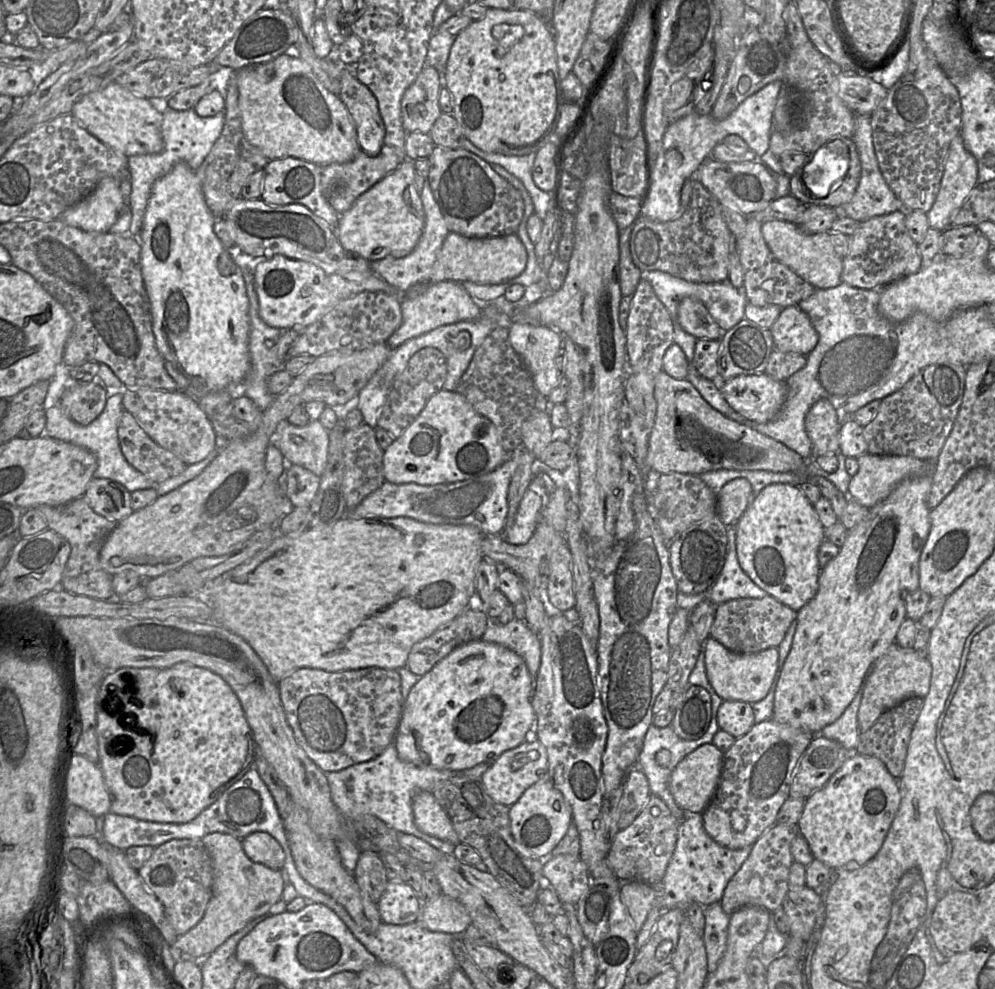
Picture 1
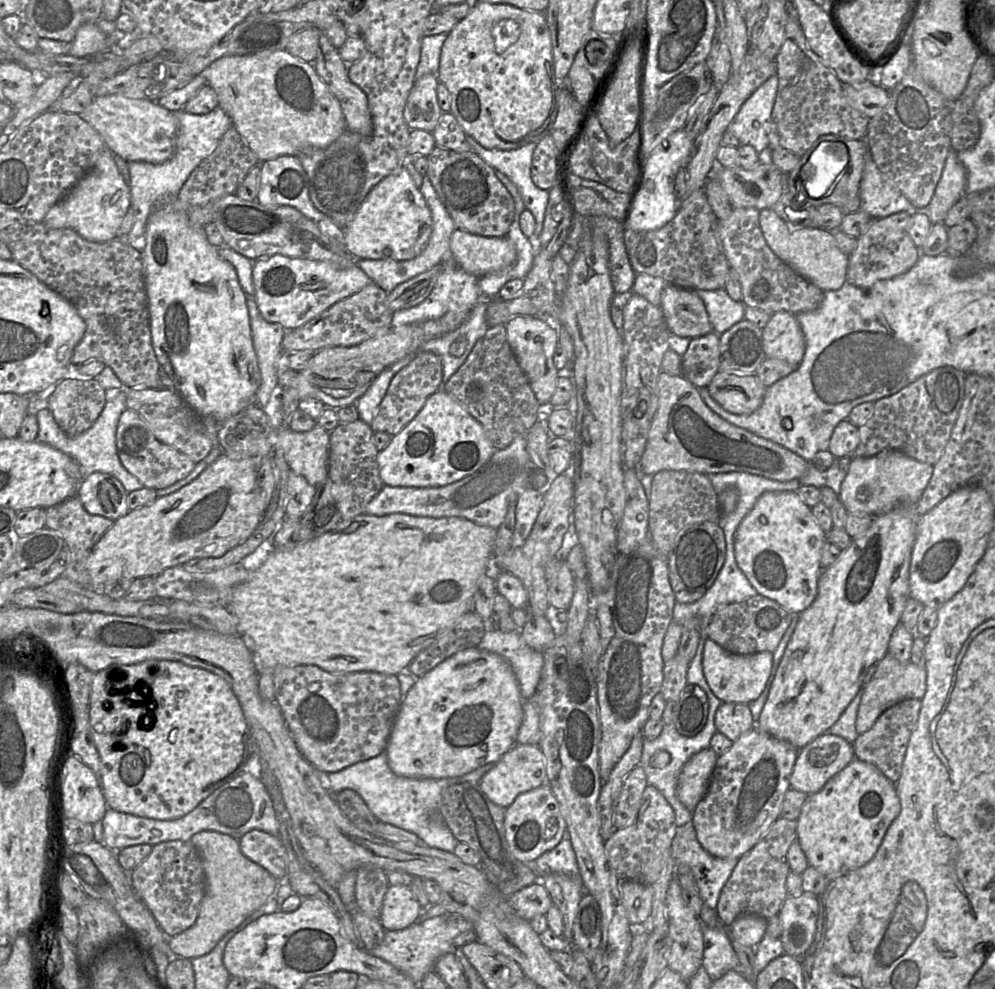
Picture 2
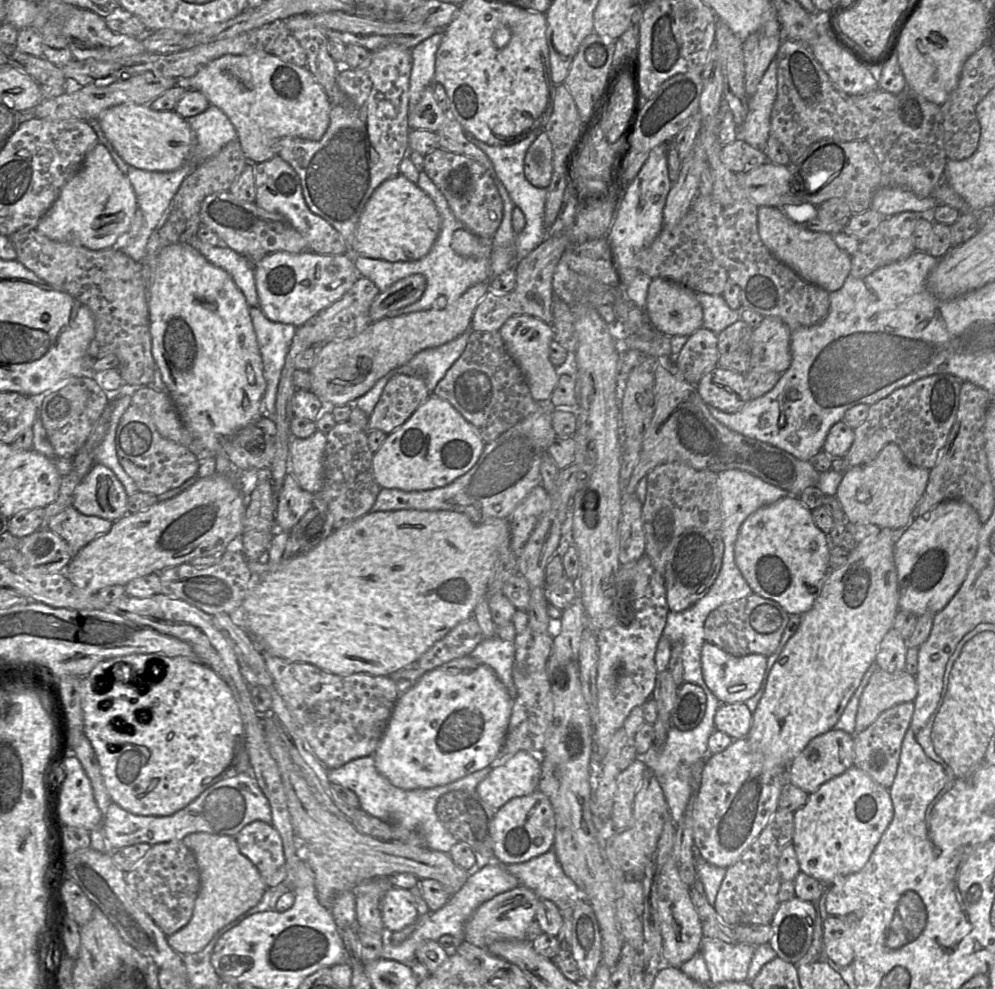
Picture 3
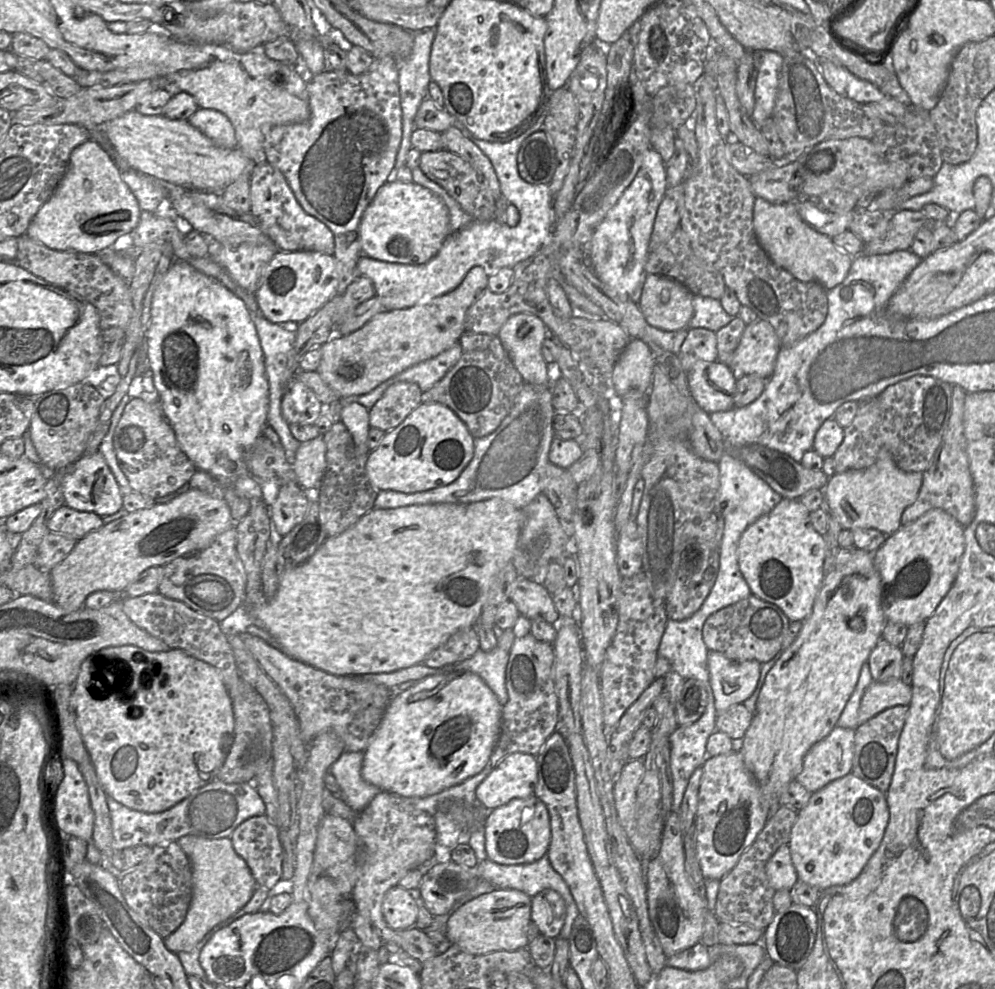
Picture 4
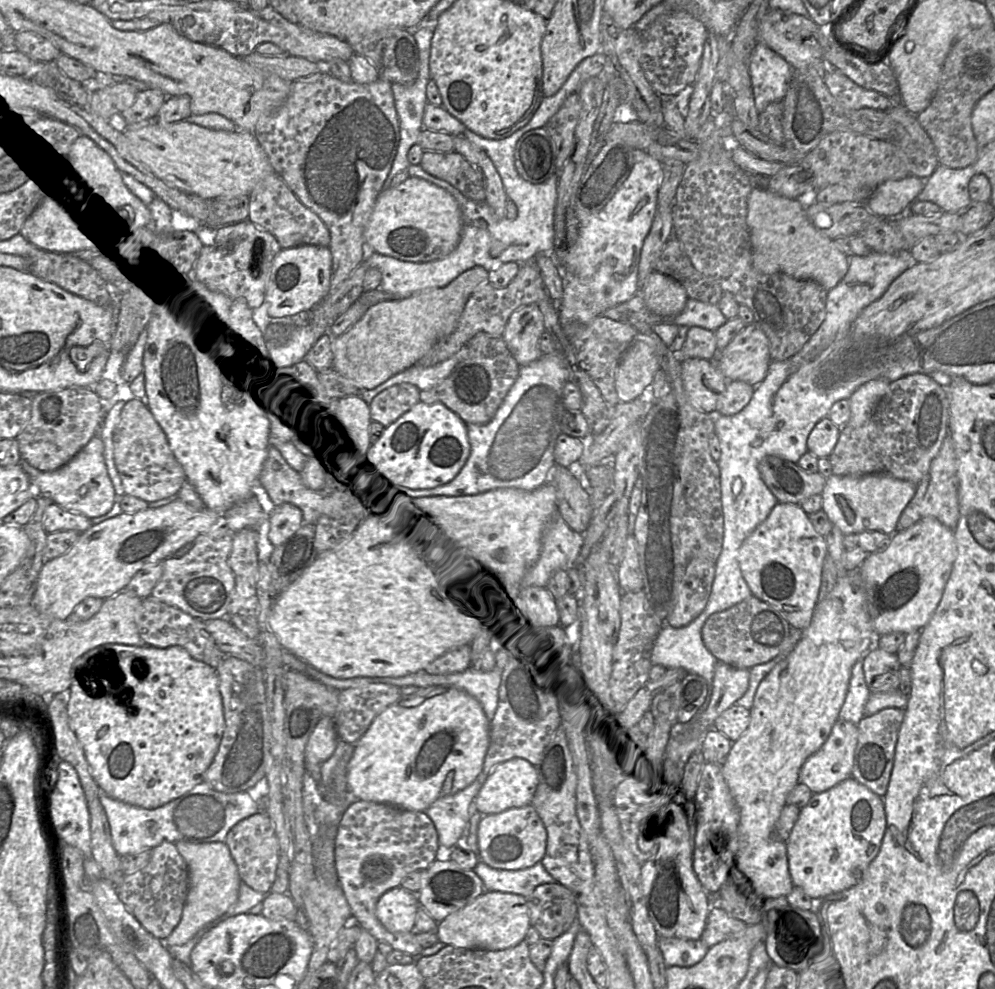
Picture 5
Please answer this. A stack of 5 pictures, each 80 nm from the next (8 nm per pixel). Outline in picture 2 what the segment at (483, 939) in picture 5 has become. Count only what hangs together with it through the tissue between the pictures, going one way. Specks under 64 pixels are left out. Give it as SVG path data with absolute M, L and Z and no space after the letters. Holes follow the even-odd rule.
M532 884L509 896L509 902L516 913L530 921L537 915L545 915L554 905L545 887Z

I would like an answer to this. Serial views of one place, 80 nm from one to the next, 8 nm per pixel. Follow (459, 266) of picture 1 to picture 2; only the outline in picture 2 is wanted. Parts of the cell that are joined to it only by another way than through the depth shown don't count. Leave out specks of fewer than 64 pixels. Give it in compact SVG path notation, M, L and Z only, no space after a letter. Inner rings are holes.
M458 229L452 234L450 249L461 268L478 278L506 270L517 258L507 237L485 237ZM435 266L401 283L388 294L386 306L391 312L396 312L419 305L429 296L440 274L441 267Z

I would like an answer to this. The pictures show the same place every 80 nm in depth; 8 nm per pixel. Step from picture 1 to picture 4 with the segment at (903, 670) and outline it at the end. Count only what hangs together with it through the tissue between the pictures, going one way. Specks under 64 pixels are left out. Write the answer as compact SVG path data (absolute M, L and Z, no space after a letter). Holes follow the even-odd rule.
M901 679L889 682L875 682L865 689L861 699L858 725L876 716L880 712L898 705L908 705L912 698L912 687Z

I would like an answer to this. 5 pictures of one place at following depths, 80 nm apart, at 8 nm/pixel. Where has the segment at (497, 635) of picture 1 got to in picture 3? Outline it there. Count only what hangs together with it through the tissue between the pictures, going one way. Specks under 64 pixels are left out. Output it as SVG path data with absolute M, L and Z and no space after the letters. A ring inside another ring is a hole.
M497 635L484 638L469 655L490 666L505 686L511 699L513 701L516 699L517 690L512 679L512 666L515 658L514 641L502 640Z

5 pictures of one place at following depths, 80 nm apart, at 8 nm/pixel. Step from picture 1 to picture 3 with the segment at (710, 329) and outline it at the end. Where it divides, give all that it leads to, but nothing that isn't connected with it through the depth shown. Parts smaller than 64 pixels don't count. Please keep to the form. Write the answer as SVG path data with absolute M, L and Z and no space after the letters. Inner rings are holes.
M652 278L649 285L645 313L652 326L669 337L680 335L690 336L702 328L703 310L696 298L696 292L686 286L665 278Z

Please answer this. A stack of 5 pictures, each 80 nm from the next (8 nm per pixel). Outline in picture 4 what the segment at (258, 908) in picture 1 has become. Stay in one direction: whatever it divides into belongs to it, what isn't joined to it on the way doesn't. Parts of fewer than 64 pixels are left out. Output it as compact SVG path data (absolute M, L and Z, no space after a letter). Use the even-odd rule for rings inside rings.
M186 835L177 842L190 861L192 893L185 919L174 932L163 939L166 948L173 953L191 951L214 926L241 909L250 900L258 886L247 863L236 853L230 838L208 839L196 835Z

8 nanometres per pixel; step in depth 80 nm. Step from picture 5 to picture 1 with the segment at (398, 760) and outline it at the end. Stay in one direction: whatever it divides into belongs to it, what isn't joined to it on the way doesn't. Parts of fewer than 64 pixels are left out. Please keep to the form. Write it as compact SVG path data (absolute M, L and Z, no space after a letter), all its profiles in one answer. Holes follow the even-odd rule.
M478 639L457 647L421 676L409 691L403 703L401 717L393 741L399 758L420 767L460 771L483 762L494 762L502 753L517 747L526 739L528 739L527 741L536 740L536 715L532 705L534 684L535 678L529 673L523 658L502 645Z

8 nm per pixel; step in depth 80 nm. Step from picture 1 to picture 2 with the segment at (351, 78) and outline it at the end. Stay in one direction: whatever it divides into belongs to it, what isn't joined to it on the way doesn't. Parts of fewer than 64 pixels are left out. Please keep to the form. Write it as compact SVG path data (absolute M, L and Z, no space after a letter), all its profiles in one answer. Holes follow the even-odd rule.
M325 34L319 39L317 57L313 66L338 99L347 129L364 137L373 133L373 121L366 94L348 76L349 66Z

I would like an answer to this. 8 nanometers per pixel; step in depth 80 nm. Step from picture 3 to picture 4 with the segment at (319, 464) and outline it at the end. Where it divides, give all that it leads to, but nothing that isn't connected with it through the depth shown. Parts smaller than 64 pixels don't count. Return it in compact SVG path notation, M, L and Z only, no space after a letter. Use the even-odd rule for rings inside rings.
M323 435L300 443L293 468L297 483L308 497L313 497L313 492L319 488L326 469L326 444Z

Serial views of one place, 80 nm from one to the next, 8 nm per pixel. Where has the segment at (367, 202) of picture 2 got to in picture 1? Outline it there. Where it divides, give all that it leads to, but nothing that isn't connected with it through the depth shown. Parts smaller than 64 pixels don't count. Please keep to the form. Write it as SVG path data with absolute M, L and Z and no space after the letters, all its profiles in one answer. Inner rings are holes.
M407 158L396 170L363 193L349 210L339 216L338 225L334 230L339 242L346 250L370 262L381 260L387 256L402 258L414 250L425 225L424 207L415 185L414 161Z

